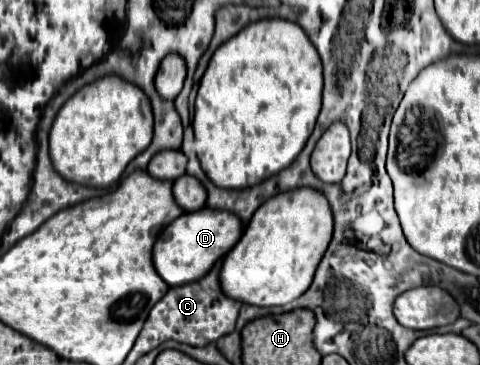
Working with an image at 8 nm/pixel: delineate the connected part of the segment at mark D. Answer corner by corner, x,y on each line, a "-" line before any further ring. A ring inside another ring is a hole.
202,208
196,212
184,212
170,226
166,226
156,240
154,266
168,286
182,286
200,280
204,274
208,274
218,258
232,250
232,246
240,240
242,230
244,224
240,218
236,218
236,214
228,214
228,210

